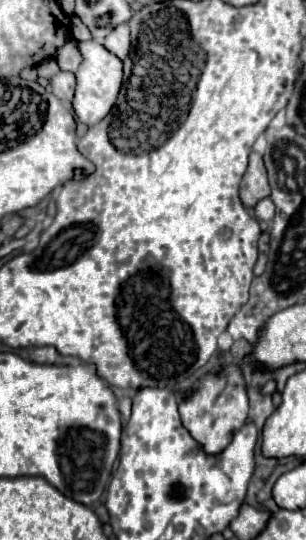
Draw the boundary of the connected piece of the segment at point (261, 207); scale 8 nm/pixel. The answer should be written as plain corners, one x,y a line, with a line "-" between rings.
270,198
260,200
260,202
256,204
256,208
254,208
254,214
256,214
258,220
270,222
270,220
274,218
274,204
272,204
272,200
270,200

